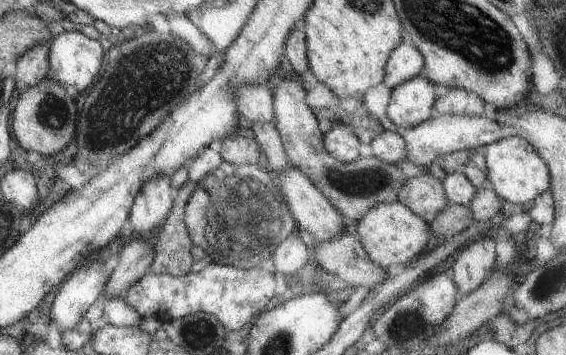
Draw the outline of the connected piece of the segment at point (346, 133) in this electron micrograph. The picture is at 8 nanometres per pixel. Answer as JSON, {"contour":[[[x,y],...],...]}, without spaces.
{"contour":[[[343,121],[339,122],[339,126],[333,126],[321,136],[325,152],[337,162],[353,163],[359,157],[357,148],[360,142],[352,130],[353,128]]]}

